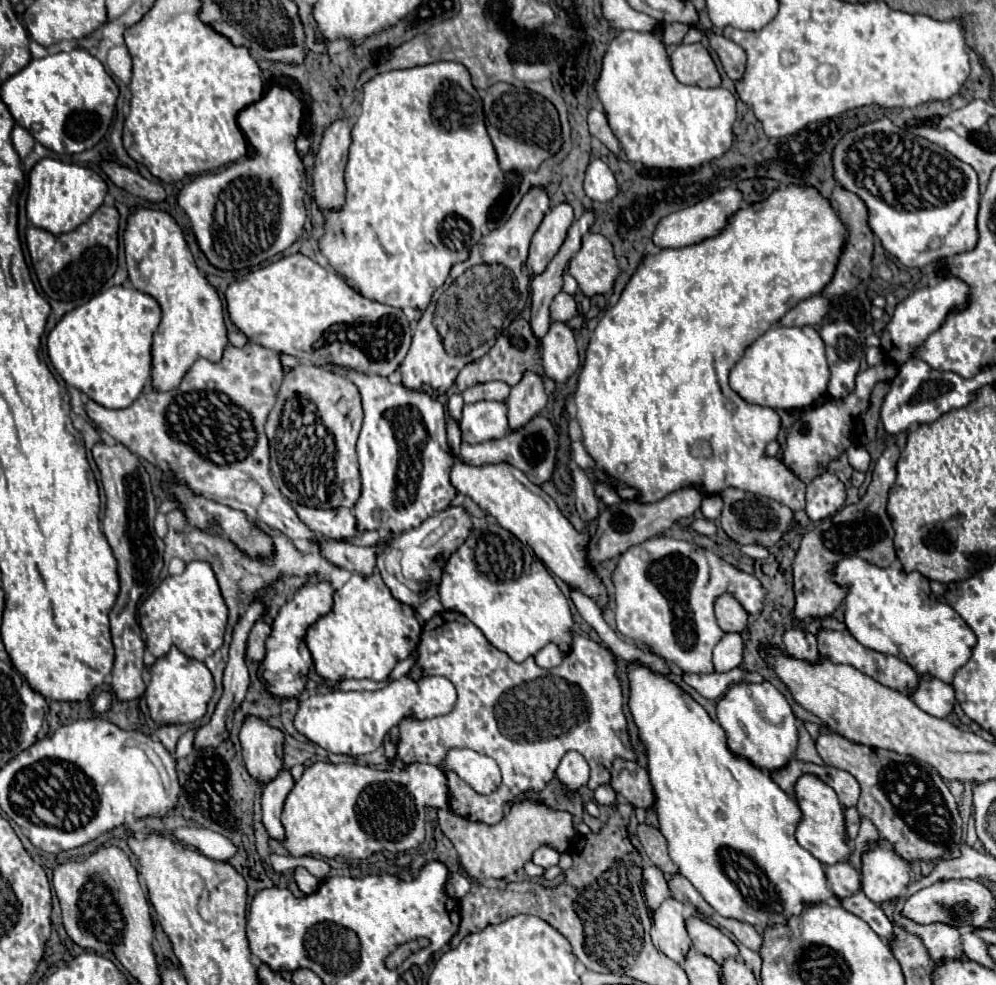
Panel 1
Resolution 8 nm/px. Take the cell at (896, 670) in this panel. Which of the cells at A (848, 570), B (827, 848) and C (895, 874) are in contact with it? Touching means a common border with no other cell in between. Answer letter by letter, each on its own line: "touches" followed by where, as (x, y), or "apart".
A: touches (884, 653)
B: apart
C: apart

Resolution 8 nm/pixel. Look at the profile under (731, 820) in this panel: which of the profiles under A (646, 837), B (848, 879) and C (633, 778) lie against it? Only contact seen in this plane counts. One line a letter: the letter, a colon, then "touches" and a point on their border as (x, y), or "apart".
A: touches (668, 850)
B: touches (827, 884)
C: touches (651, 787)

